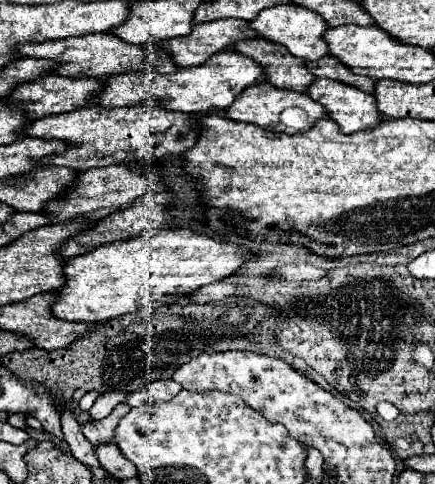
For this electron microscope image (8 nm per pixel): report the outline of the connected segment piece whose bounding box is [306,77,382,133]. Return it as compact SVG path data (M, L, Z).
M316 77L306 93L326 109L328 117L338 123L342 133L372 129L382 121L378 117L378 109L374 109L374 95L342 85L340 81Z

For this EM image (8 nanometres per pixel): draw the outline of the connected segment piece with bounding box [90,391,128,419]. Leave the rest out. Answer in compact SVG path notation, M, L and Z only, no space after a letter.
M110 391L106 395L100 395L96 399L96 403L92 405L92 409L90 409L90 417L92 419L104 419L104 417L108 417L112 413L112 409L116 405L120 405L126 397L128 397L128 393L114 393L114 391Z

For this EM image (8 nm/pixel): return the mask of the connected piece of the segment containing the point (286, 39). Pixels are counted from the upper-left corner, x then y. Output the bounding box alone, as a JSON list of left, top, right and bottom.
[250,5,328,61]

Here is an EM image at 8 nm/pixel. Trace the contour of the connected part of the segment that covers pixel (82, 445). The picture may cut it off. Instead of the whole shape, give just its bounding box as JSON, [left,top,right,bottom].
[60,409,102,467]

